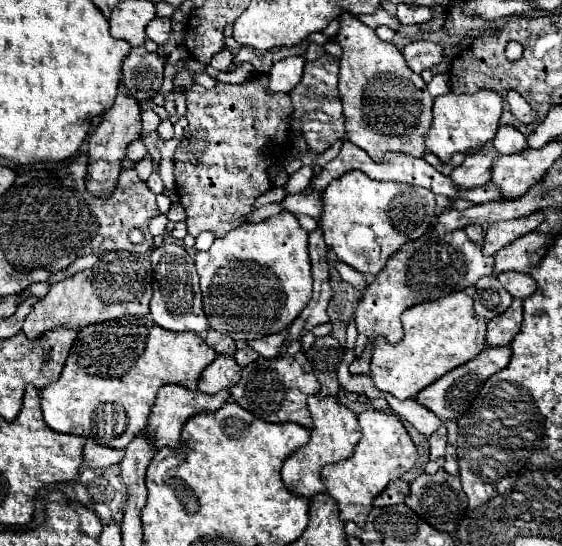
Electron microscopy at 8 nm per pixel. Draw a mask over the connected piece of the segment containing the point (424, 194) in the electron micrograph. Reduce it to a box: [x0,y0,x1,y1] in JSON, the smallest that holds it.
[319,170,435,274]

